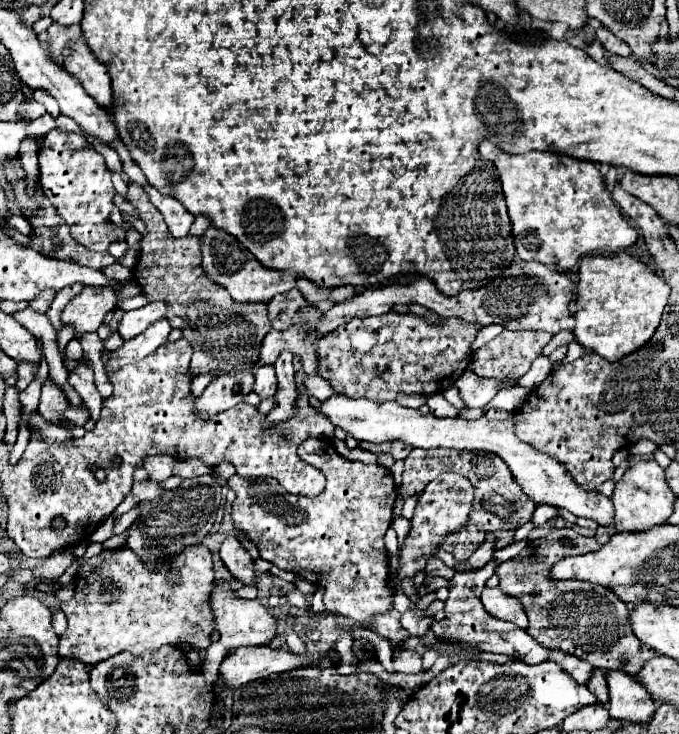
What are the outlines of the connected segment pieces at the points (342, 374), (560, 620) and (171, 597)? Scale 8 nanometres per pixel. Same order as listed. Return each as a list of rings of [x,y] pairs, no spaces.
[[[388,312],[382,316],[370,316],[370,318],[356,318],[344,326],[338,326],[332,334],[326,334],[318,346],[318,376],[330,382],[330,386],[348,398],[368,398],[374,402],[388,402],[396,400],[400,392],[404,394],[440,394],[446,388],[450,388],[456,378],[468,368],[468,362],[472,358],[470,344],[474,342],[480,328],[466,326],[466,322],[456,322],[452,318],[442,320],[440,326],[430,326],[424,318],[416,314],[398,314]]]
[[[572,528],[552,530],[544,538],[544,550],[550,550],[544,558],[514,558],[496,568],[500,576],[498,588],[518,598],[530,620],[528,634],[542,646],[568,652],[580,660],[592,662],[600,670],[624,670],[638,674],[642,666],[656,656],[656,652],[642,644],[630,628],[630,610],[616,598],[616,594],[588,586],[588,582],[548,582],[548,570],[566,556],[578,556],[594,552],[600,544],[594,538],[576,534]]]
[[[202,544],[190,546],[184,554],[180,554],[180,558],[172,558],[172,562],[164,562],[154,574],[148,572],[130,550],[102,550],[78,570],[74,598],[70,602],[62,602],[62,612],[68,618],[68,630],[60,638],[60,658],[76,658],[88,666],[94,666],[120,652],[142,654],[144,650],[158,650],[166,644],[176,646],[186,642],[196,650],[206,650],[212,644],[210,636],[216,630],[214,614],[208,606],[212,584],[212,554]]]

